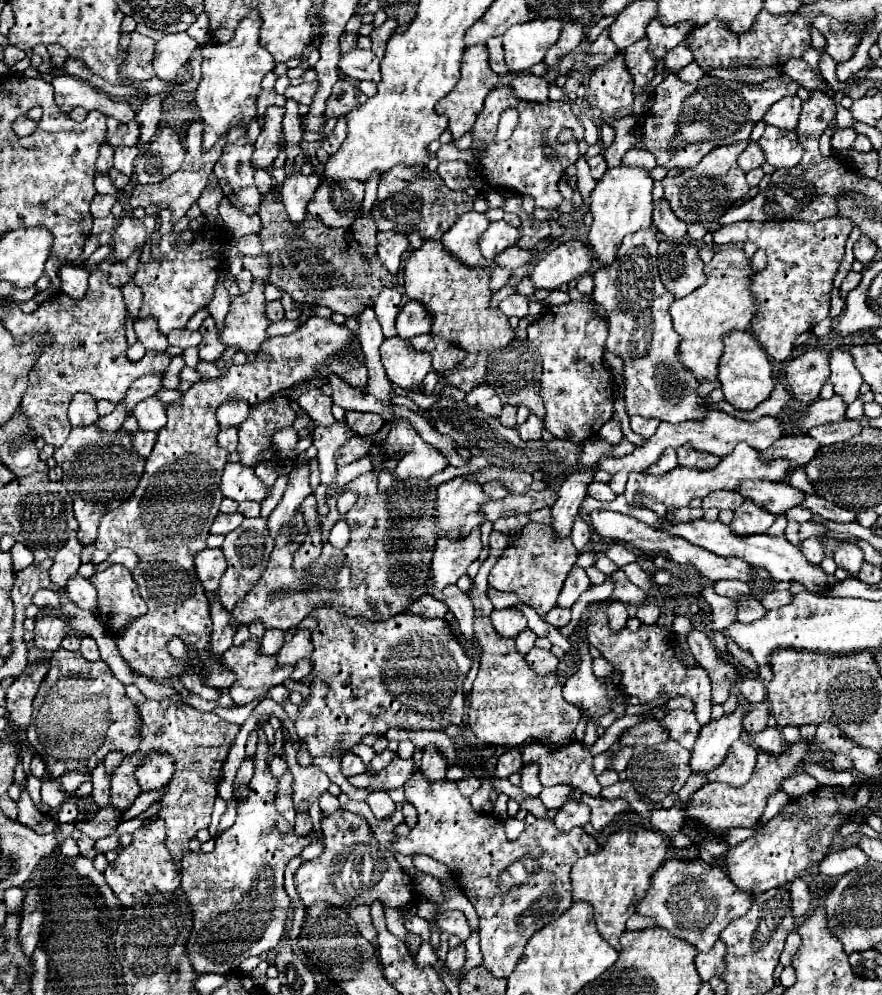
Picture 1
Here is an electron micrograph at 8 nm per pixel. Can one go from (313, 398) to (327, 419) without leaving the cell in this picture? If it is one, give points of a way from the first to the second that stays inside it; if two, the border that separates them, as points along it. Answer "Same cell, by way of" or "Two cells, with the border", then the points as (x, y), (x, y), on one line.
Same cell, by way of (314, 411)

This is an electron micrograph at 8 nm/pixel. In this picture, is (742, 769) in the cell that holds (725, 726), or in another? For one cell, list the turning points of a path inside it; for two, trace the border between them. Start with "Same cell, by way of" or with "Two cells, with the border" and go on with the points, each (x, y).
Two cells, with the border (707, 774), (710, 771), (717, 769), (717, 766), (724, 764), (725, 758), (728, 756), (730, 747), (739, 738), (743, 736)

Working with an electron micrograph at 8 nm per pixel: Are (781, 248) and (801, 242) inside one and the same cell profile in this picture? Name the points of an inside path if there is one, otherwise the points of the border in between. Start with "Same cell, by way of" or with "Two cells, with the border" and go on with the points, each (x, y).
Same cell, by way of (781, 250)

